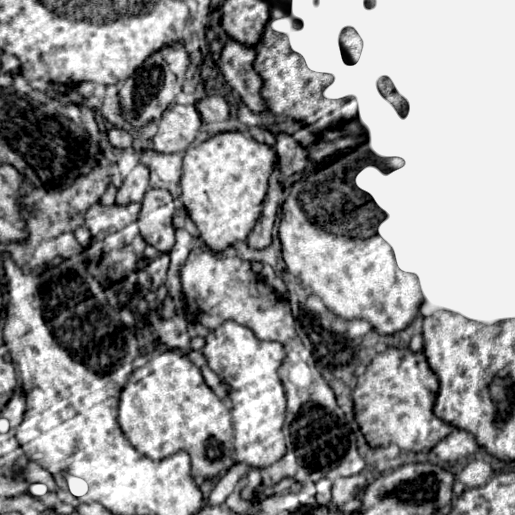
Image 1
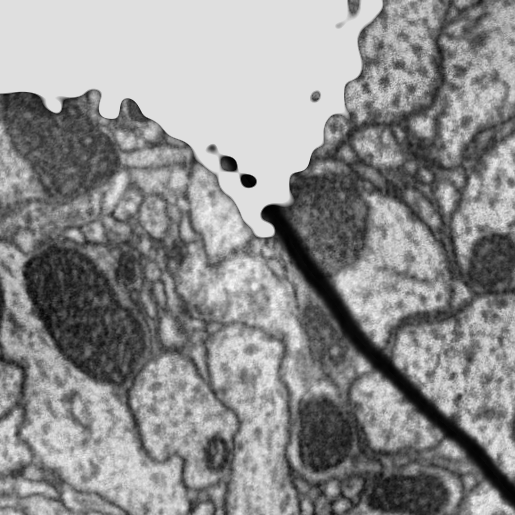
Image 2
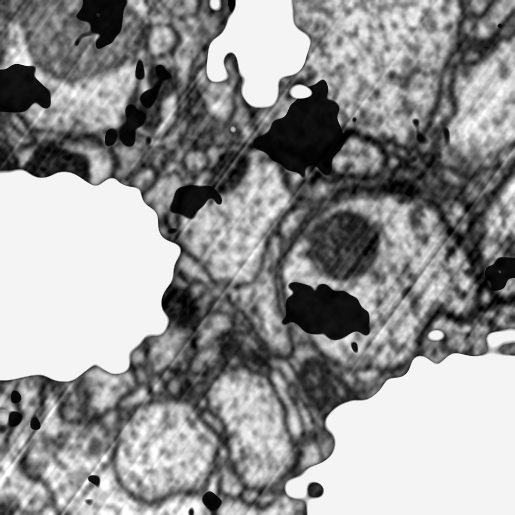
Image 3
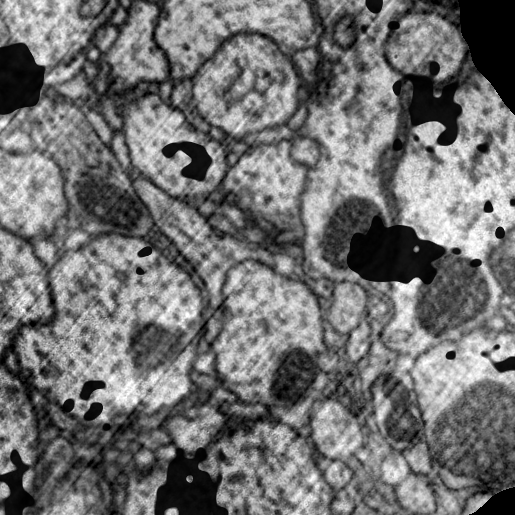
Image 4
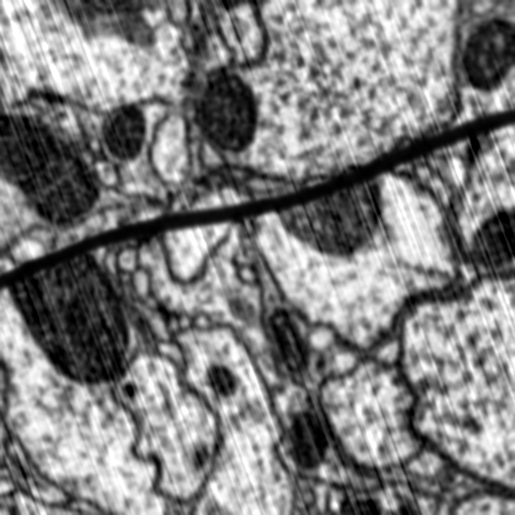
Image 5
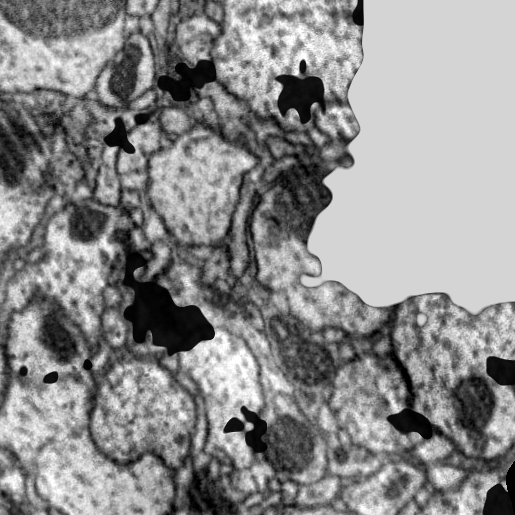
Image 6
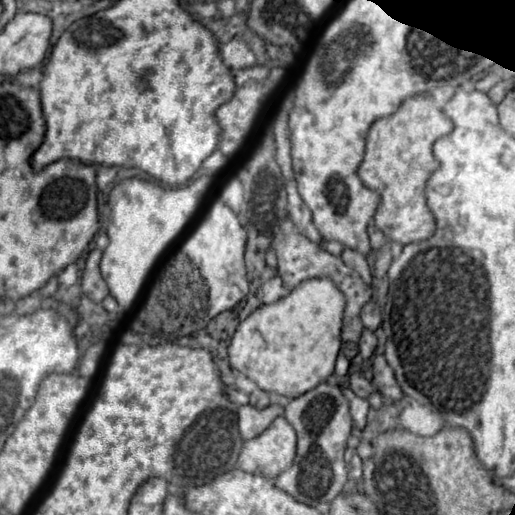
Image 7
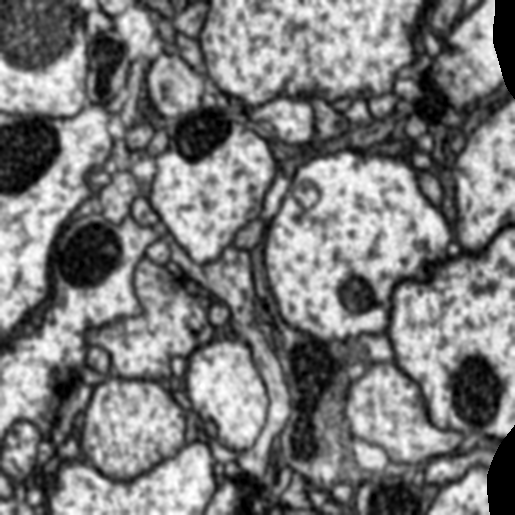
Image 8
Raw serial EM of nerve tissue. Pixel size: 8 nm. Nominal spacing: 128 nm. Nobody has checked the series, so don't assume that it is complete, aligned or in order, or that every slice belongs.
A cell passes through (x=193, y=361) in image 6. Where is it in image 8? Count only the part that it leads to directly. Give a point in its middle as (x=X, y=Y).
(x=223, y=384)

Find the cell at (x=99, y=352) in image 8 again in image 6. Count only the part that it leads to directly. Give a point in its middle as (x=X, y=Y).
(x=112, y=298)

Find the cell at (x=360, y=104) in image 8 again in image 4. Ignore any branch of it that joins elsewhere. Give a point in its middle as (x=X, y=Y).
(x=143, y=459)

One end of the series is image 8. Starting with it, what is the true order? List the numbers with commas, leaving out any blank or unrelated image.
8, 4, 3, 6, 1, 2, 5, 7

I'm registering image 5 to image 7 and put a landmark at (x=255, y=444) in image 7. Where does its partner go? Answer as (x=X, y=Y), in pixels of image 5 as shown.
(x=187, y=146)

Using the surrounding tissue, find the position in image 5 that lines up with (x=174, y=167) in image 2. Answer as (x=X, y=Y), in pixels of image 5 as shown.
(x=162, y=200)

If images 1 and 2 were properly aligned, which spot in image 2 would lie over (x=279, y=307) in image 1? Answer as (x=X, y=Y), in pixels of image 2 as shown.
(x=292, y=299)

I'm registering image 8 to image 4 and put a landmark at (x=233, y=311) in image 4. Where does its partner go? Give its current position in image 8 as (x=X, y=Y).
(x=227, y=228)

